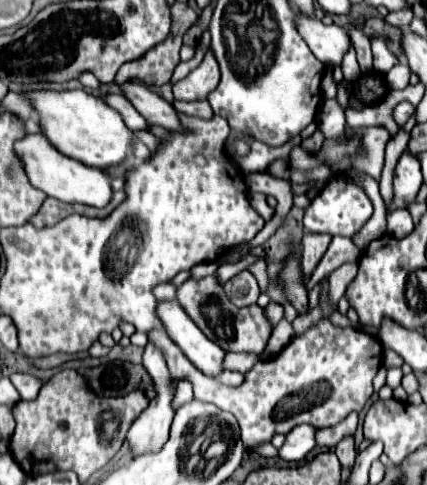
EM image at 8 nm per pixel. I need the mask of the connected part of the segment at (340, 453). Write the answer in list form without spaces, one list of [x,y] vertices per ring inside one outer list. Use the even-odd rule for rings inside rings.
[[[347,436],[345,440],[341,440],[339,444],[337,444],[337,448],[335,448],[335,454],[337,454],[337,458],[339,458],[339,462],[341,462],[341,466],[351,466],[355,463],[355,458],[357,455],[357,451],[355,448],[355,441],[353,436]]]

